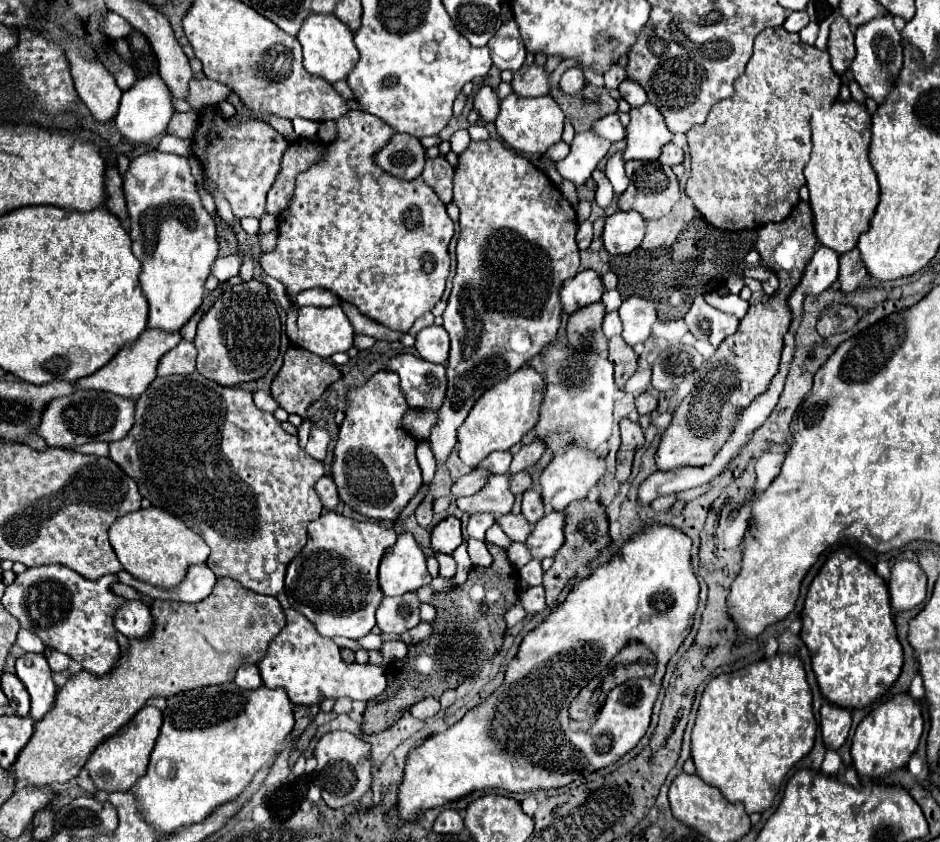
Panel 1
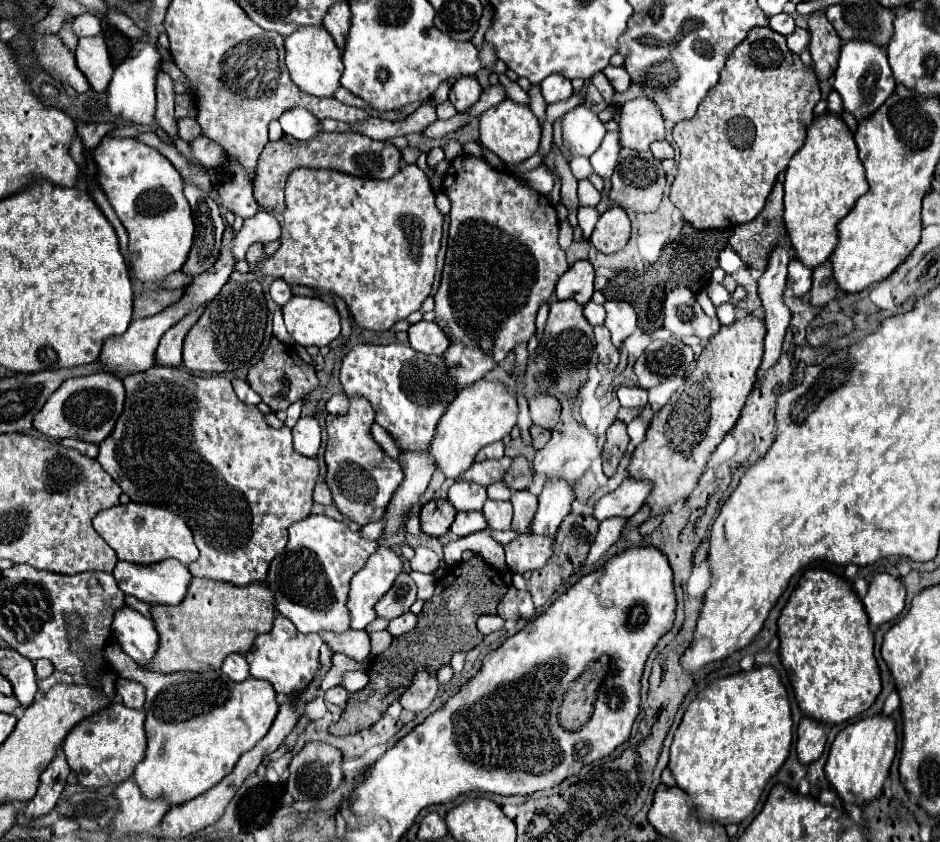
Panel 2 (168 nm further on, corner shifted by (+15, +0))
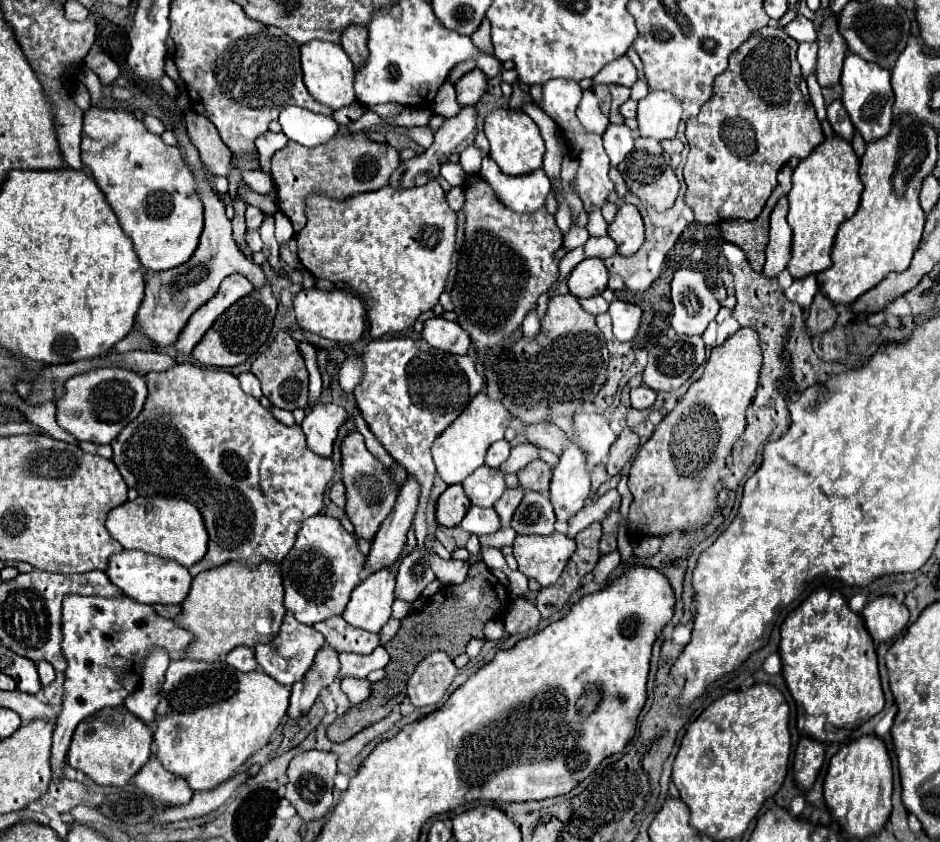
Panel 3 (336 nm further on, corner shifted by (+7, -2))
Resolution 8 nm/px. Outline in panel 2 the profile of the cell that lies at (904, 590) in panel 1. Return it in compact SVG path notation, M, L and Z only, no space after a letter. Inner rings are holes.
M877 574L861 602L869 616L869 624L875 630L877 626L891 622L901 614L905 608L905 586L891 574Z

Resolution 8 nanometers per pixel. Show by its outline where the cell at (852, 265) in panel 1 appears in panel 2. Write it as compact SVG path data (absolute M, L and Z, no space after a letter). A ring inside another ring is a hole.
M825 262L813 270L813 284L811 284L809 296L811 296L809 298L811 306L817 306L817 308L821 308L837 298L837 286L833 284L829 262Z

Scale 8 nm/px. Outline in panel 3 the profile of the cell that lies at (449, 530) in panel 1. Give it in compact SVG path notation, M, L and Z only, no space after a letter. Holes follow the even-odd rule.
M461 484L449 486L437 500L437 512L435 512L437 524L445 526L445 528L457 526L463 520L463 516L467 514L469 506L471 506L471 502L465 496Z

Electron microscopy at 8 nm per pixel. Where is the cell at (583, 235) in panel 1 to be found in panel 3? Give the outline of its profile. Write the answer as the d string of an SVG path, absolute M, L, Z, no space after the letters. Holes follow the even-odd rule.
M601 236L601 238L589 238L585 242L585 256L587 258L609 258L611 254L617 252L617 244L609 238L609 236Z

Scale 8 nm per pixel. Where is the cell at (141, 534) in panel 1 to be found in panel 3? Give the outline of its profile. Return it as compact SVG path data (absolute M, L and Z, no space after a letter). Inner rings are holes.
M135 498L113 508L105 522L109 534L125 550L141 550L153 556L169 558L191 568L207 552L207 530L203 526L201 512L189 502L177 498Z

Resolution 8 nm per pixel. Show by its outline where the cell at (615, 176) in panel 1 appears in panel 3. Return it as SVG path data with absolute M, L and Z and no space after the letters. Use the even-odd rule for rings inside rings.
M611 124L607 128L607 132L603 134L603 144L605 144L605 150L611 158L611 166L615 168L619 162L625 160L625 156L633 150L633 130L629 130L625 124Z

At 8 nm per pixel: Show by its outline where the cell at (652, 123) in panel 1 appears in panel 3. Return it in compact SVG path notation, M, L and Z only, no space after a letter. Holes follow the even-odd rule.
M651 90L643 100L639 100L637 108L637 130L643 138L655 140L671 140L677 134L677 126L681 122L681 102L673 98L669 92Z

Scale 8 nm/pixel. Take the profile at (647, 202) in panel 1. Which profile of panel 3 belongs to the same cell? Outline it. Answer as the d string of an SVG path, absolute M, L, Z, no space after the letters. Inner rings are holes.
M635 138L635 148L633 152L617 166L621 176L625 178L627 188L647 206L655 208L657 212L665 212L675 204L677 192L679 192L679 180L671 168L669 156L663 152L661 144L657 140L649 138Z

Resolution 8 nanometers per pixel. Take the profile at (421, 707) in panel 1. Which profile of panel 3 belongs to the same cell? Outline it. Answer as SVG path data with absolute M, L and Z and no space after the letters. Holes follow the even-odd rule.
M445 652L429 654L407 682L407 696L415 708L437 704L457 674L455 664Z

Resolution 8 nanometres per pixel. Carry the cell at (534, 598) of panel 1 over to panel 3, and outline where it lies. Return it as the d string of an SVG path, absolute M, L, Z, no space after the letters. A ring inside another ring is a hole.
M517 598L511 602L503 622L505 622L505 630L509 634L517 634L517 632L529 632L535 630L537 624L541 620L541 612L537 610L537 606L527 600L527 598Z

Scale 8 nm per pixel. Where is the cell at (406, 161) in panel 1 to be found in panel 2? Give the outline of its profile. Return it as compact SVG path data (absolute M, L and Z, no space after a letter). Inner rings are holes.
M321 132L321 136L315 136L309 142L289 140L289 136L283 136L277 142L267 142L267 146L263 148L263 152L259 156L253 192L255 192L255 200L263 208L273 206L283 212L285 210L285 182L287 182L289 174L297 168L323 168L323 170L351 174L357 178L387 180L399 172L399 162L401 162L401 152L393 144L371 140L365 134Z

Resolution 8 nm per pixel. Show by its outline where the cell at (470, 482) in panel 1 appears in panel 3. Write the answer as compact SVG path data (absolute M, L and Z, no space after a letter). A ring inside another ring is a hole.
M519 444L515 448L511 448L511 456L501 464L501 472L503 474L517 474L521 468L525 468L525 464L529 464L531 460L539 458L537 456L537 448L533 444Z

